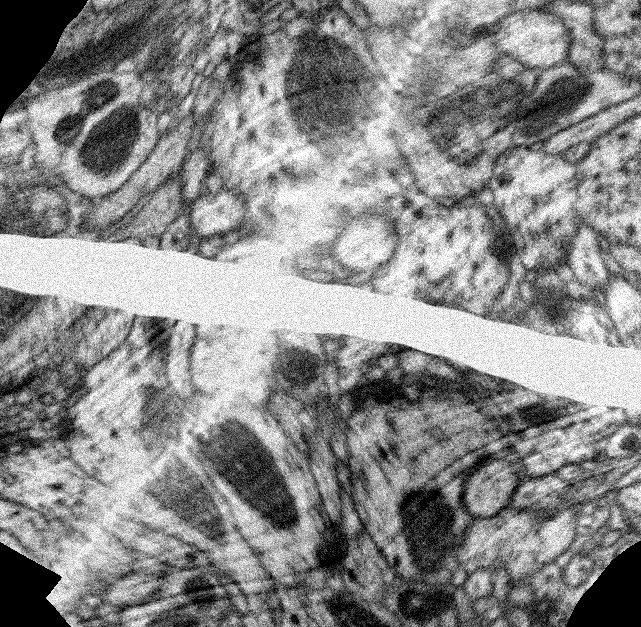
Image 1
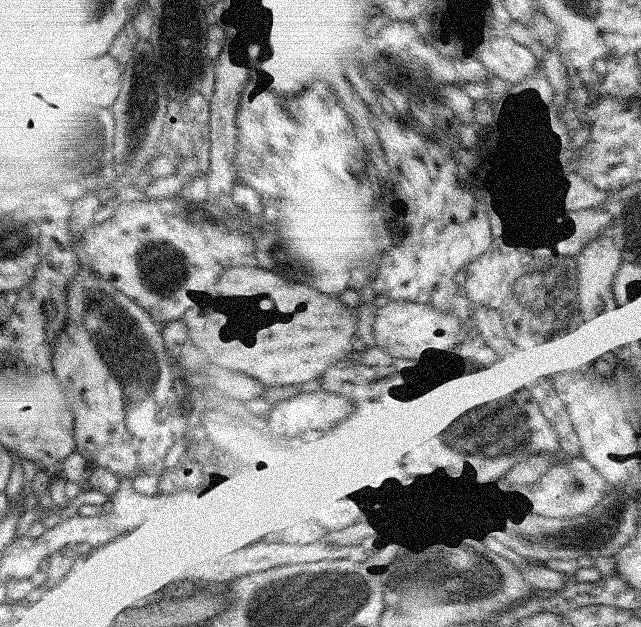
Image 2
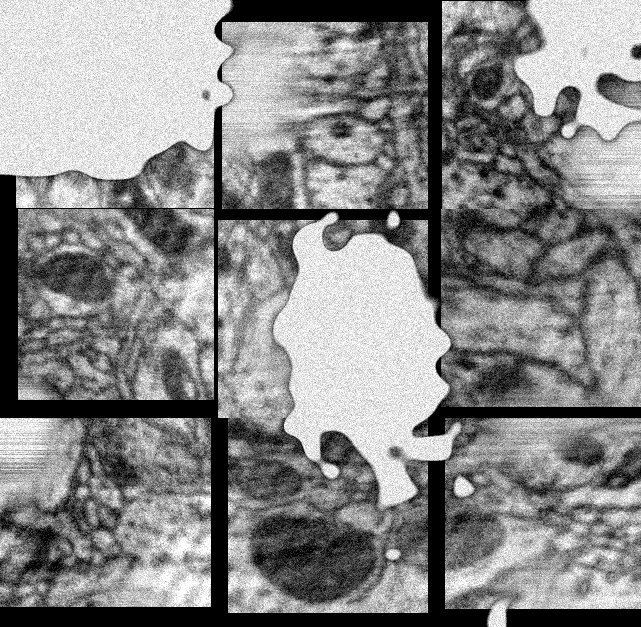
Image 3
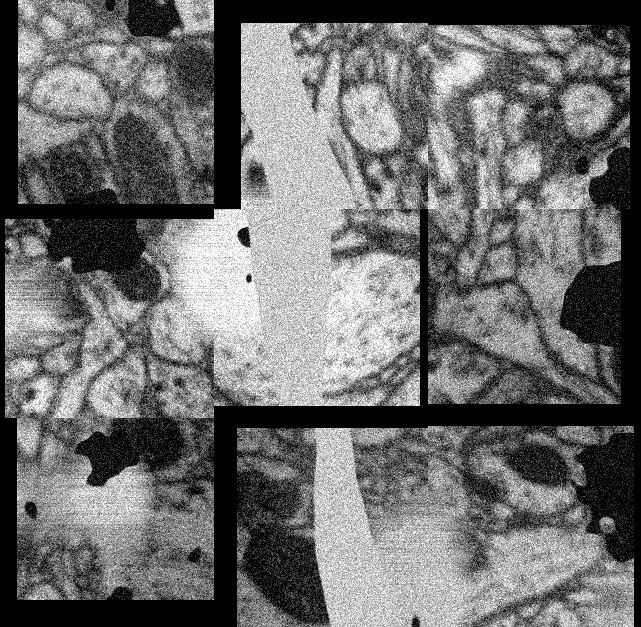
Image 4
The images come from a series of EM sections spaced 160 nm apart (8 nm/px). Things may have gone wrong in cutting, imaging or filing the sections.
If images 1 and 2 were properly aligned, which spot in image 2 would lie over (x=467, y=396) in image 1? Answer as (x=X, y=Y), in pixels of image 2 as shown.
(x=376, y=144)

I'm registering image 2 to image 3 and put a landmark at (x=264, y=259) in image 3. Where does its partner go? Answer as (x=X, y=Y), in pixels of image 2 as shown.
(x=244, y=235)

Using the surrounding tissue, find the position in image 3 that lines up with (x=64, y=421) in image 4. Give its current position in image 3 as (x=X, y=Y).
(x=93, y=427)

